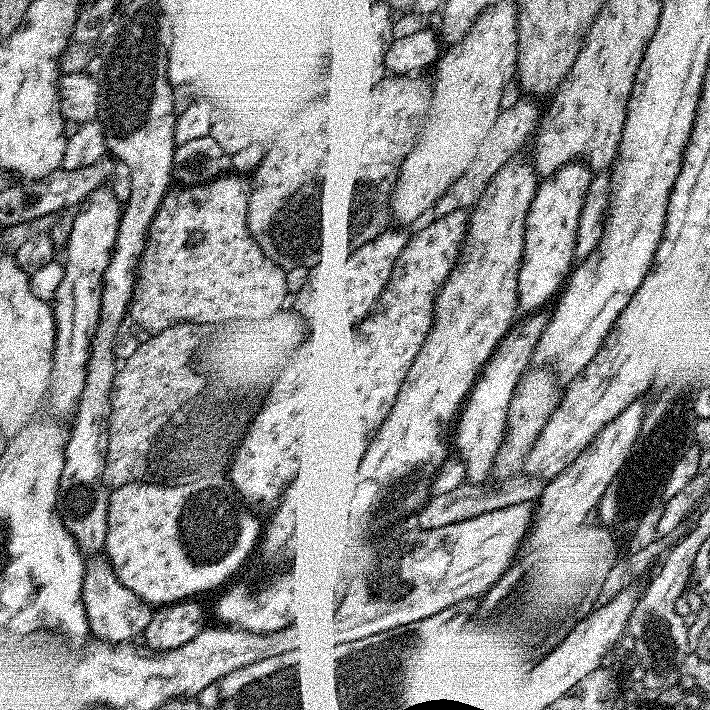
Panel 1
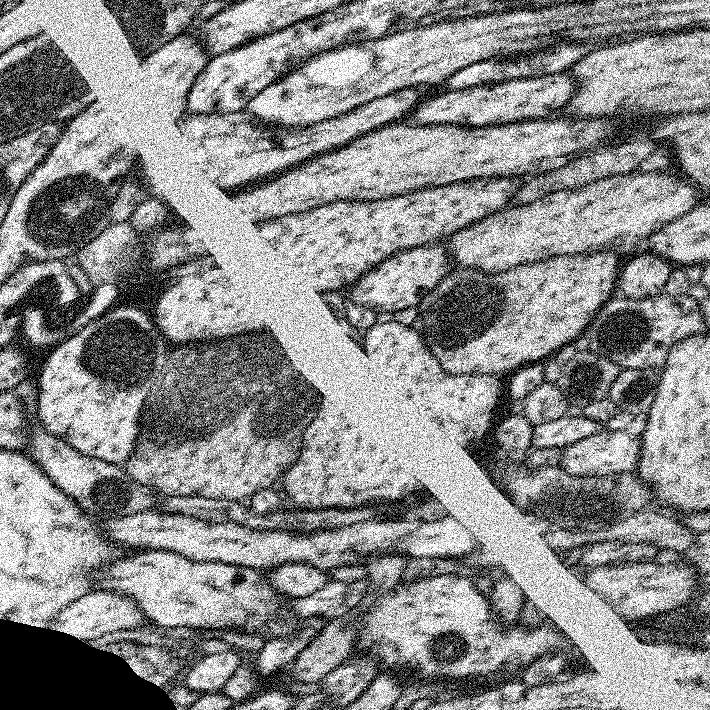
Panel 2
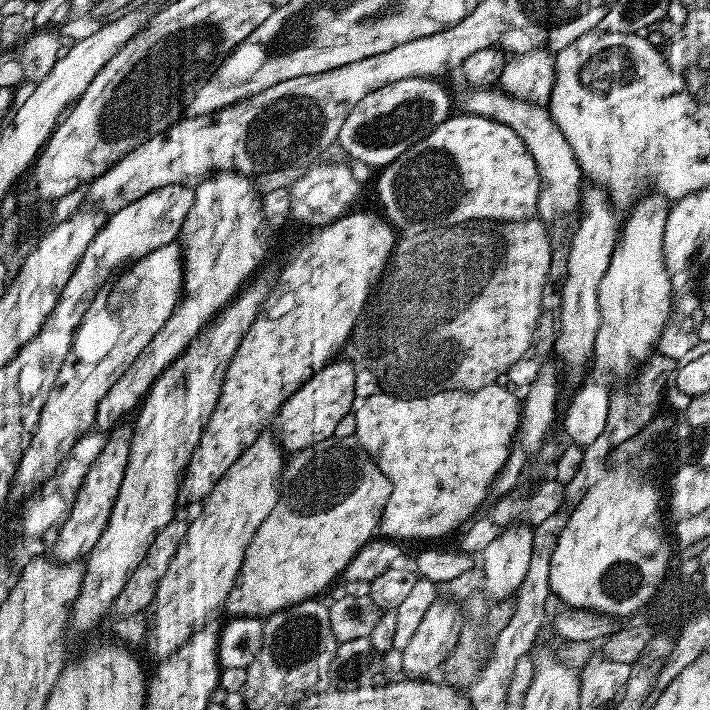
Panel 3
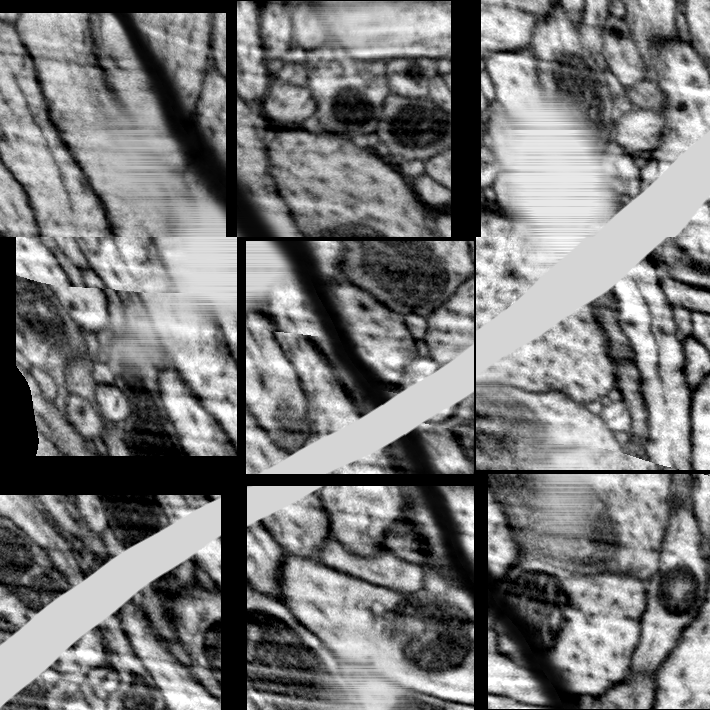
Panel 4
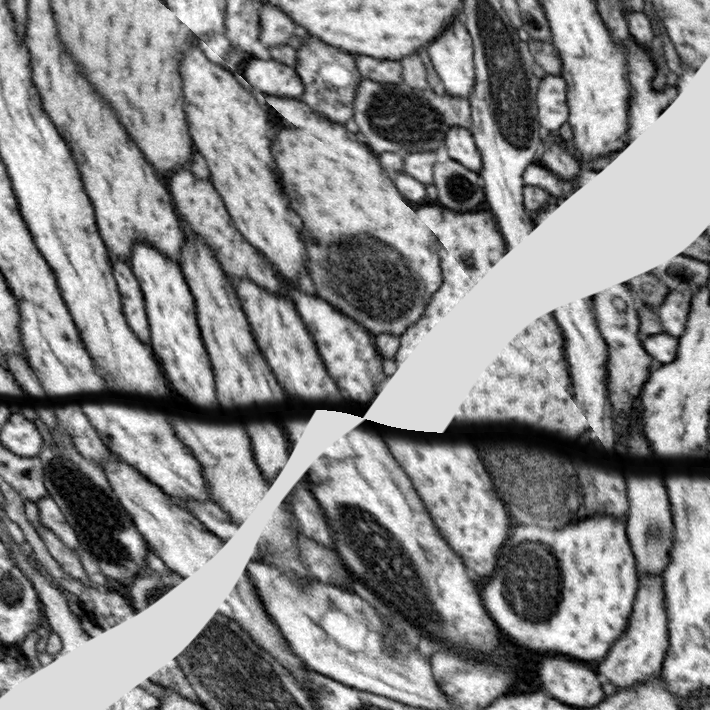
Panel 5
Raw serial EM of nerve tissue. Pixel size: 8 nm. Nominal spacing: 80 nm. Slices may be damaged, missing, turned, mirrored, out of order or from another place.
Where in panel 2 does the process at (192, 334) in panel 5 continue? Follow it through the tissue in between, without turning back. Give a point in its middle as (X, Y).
(521, 100)

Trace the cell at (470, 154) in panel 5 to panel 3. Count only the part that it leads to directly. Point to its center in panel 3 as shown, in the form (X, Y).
(413, 610)

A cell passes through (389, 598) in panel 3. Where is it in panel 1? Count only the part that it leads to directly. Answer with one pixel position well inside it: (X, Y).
(232, 136)

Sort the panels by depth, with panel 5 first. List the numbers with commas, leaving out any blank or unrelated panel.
5, 1, 4, 2, 3

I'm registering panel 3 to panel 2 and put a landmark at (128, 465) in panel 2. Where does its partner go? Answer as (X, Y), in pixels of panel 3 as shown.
(532, 227)

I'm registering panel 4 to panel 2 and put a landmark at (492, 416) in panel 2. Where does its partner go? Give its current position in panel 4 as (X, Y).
(505, 214)

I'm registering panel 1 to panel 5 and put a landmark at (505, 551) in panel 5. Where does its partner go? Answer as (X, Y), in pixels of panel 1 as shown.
(231, 493)

